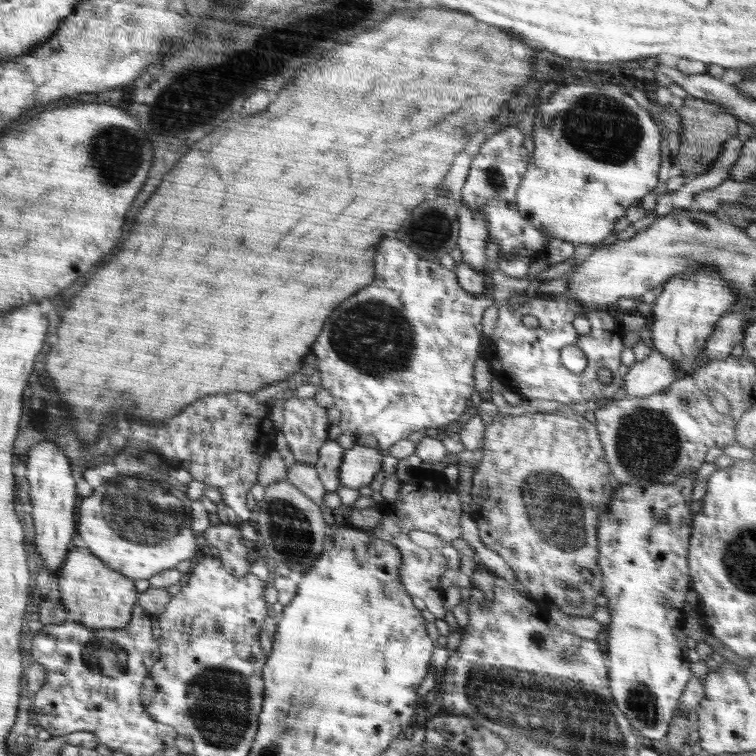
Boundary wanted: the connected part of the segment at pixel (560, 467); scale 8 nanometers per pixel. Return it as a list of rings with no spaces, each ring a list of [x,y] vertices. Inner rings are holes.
[[[560,407],[559,410],[549,413],[525,413],[524,415],[495,415],[492,423],[485,426],[484,442],[482,445],[482,460],[476,466],[476,472],[472,476],[471,489],[471,504],[470,516],[473,521],[476,521],[478,527],[478,535],[480,535],[480,542],[484,543],[490,550],[495,550],[507,562],[507,565],[514,571],[515,577],[528,589],[533,602],[543,609],[556,607],[564,614],[569,614],[575,617],[597,617],[600,615],[595,598],[602,593],[602,571],[598,567],[598,533],[596,533],[596,526],[598,526],[598,518],[600,514],[604,514],[608,510],[608,504],[612,500],[614,488],[610,484],[610,467],[605,458],[602,442],[599,440],[597,426],[589,422],[586,417],[581,416],[577,412],[572,412],[569,407]],[[582,568],[591,570],[593,577],[590,580],[585,580],[581,574]],[[566,590],[580,590],[582,592],[583,600],[578,602],[571,602],[566,595]]]

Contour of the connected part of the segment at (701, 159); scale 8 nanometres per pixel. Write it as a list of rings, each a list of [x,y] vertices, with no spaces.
[[[692,96],[685,97],[682,107],[676,109],[676,112],[682,118],[684,130],[680,133],[677,142],[673,142],[670,159],[672,165],[680,167],[681,176],[689,179],[704,174],[712,167],[719,158],[724,143],[737,134],[739,119],[716,103],[712,104]]]

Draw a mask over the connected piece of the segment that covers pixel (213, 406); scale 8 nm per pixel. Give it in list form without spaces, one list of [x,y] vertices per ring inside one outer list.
[[[250,394],[206,396],[184,408],[176,418],[164,420],[158,428],[144,424],[144,442],[156,447],[150,452],[166,458],[168,469],[187,470],[192,480],[202,480],[206,488],[219,488],[226,506],[230,506],[242,521],[255,518],[255,510],[248,508],[249,491],[257,482],[262,459],[274,448],[277,433],[270,405],[256,402]]]

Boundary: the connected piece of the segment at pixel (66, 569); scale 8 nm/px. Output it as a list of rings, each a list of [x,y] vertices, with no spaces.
[[[88,547],[73,548],[55,578],[68,621],[83,623],[92,629],[120,629],[128,625],[139,595],[135,580],[109,567]]]

